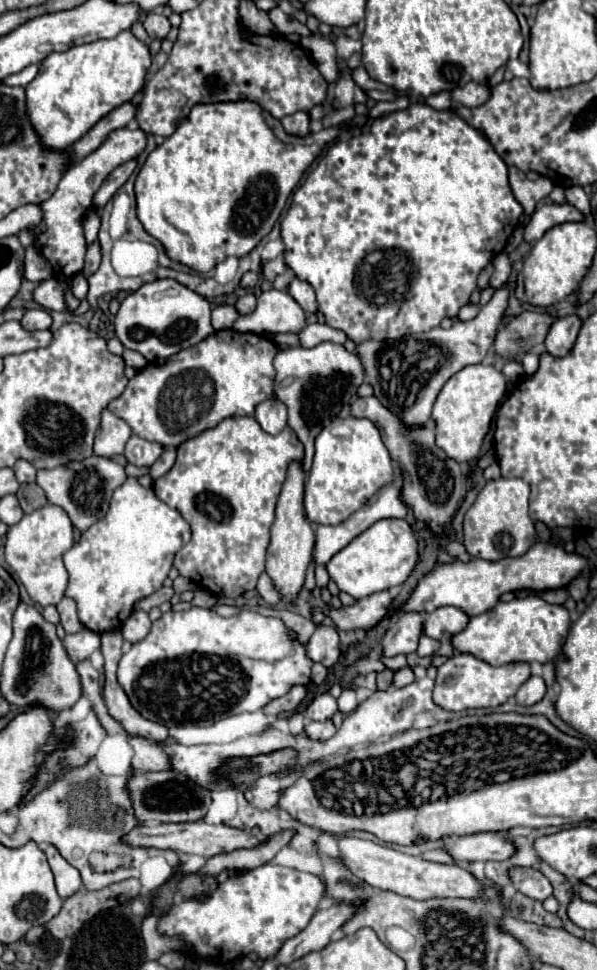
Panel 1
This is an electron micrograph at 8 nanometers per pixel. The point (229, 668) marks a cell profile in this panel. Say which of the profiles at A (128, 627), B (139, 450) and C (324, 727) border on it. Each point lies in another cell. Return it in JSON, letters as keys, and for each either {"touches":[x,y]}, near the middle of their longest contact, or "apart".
{"A":{"touches":[144,637]},"B":"apart","C":"apart"}

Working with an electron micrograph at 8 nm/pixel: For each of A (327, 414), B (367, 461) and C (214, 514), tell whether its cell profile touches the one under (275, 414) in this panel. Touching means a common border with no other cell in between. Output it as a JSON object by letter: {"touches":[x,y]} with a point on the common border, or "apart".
{"A":{"touches":[286,408]},"B":"apart","C":{"touches":[265,430]}}

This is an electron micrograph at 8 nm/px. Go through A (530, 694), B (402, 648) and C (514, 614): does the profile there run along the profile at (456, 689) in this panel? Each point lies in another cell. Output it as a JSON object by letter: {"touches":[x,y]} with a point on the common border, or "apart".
{"A":{"touches":[520,686]},"B":"apart","C":{"touches":[488,662]}}

